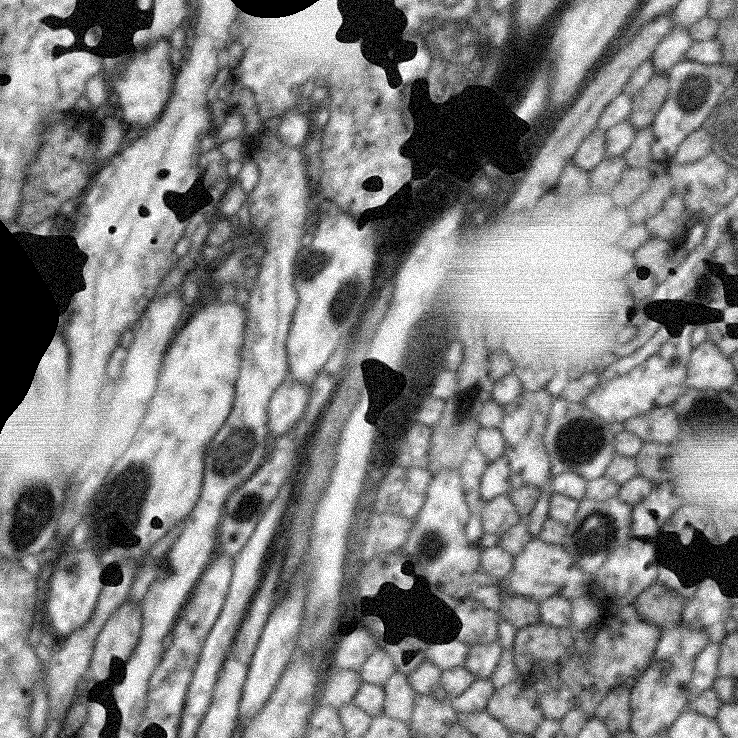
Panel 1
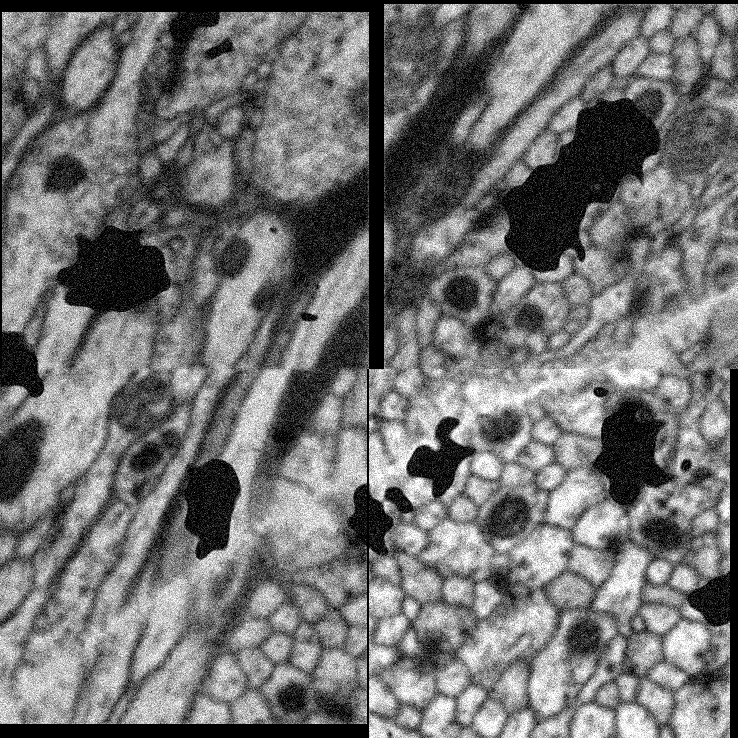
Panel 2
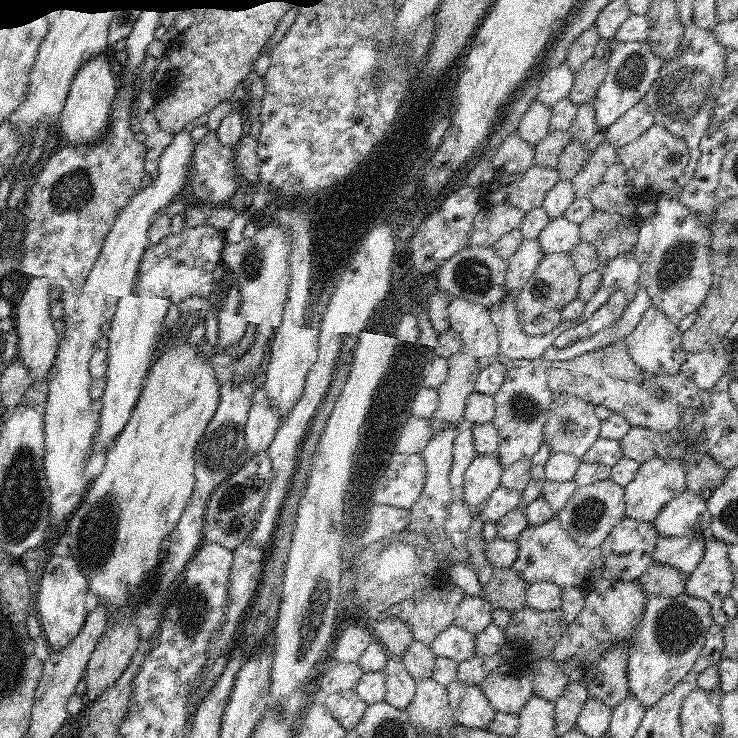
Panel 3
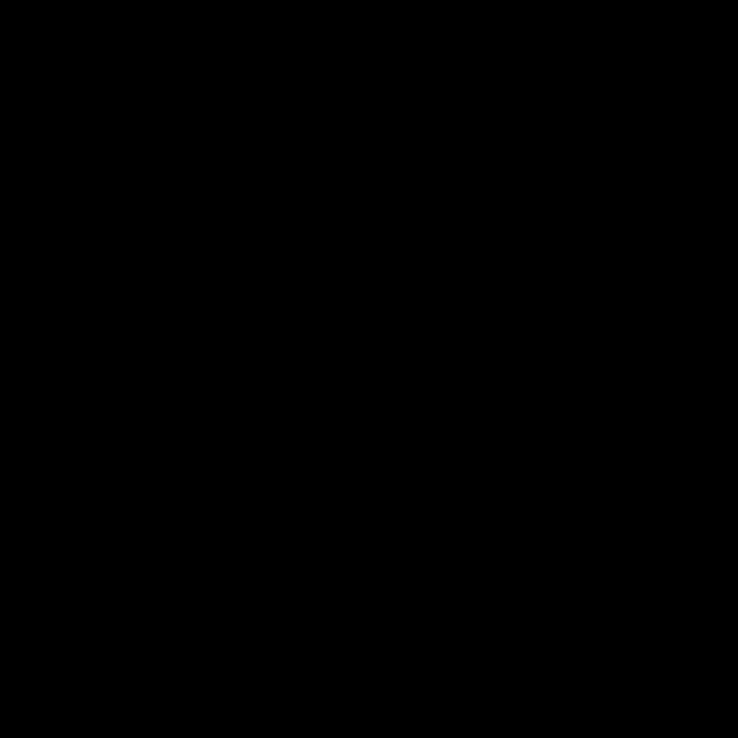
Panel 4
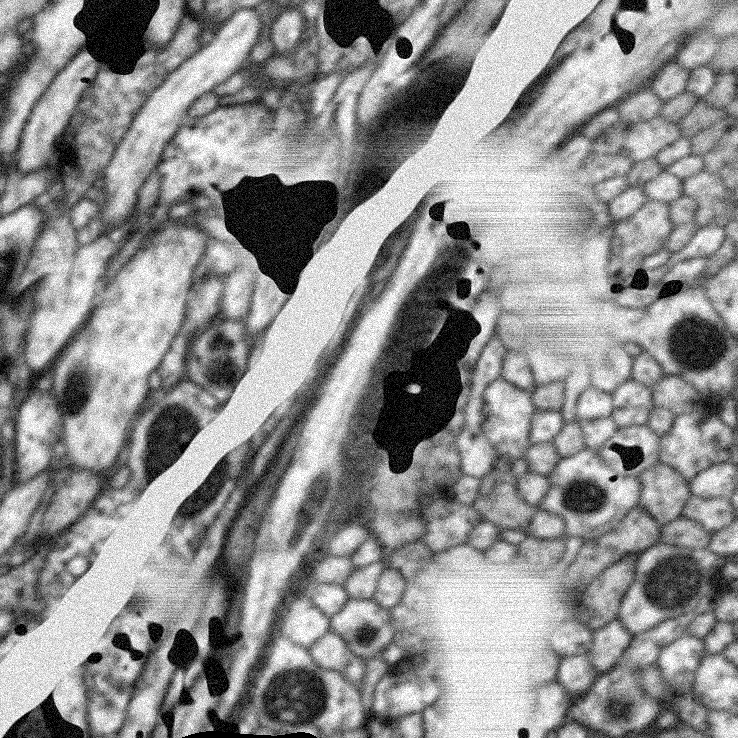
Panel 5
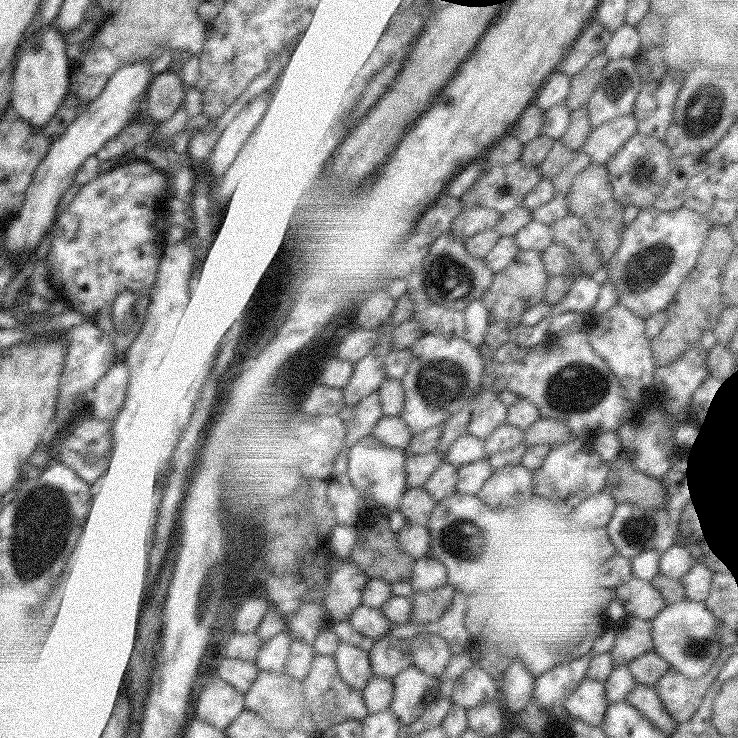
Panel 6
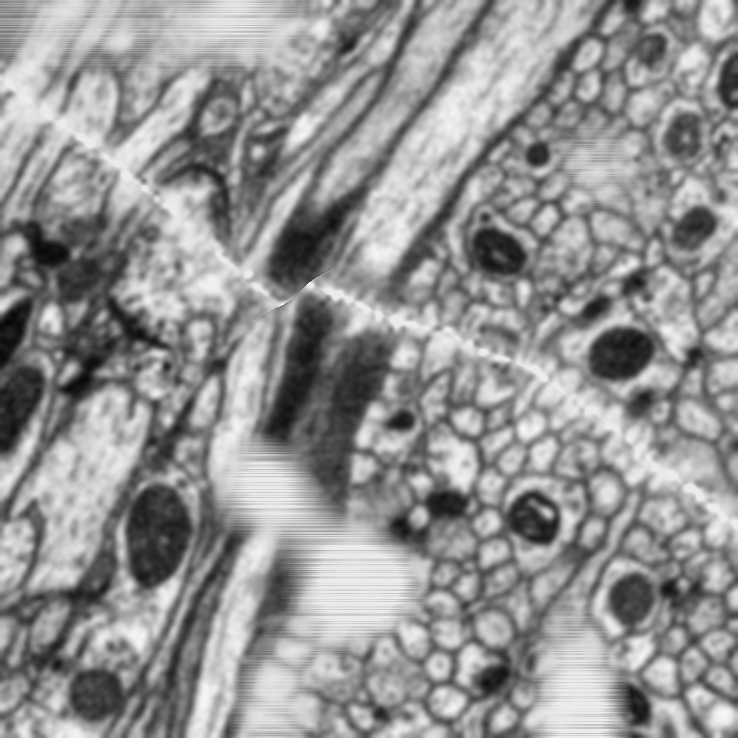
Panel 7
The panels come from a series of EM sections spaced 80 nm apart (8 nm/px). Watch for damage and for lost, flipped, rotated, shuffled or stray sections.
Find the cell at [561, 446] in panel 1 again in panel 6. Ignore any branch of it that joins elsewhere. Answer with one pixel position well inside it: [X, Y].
[490, 413]

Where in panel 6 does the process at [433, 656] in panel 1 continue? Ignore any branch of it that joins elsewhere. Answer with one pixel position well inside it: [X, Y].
[371, 623]

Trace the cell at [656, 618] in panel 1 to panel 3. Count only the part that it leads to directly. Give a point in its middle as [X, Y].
[663, 580]

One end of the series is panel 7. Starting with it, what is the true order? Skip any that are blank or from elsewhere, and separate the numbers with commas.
7, 6, 5, 3, 2, 1

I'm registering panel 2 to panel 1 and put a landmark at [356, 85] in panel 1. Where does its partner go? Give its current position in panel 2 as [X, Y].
[298, 76]

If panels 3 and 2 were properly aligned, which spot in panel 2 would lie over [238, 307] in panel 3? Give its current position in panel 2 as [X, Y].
[214, 306]

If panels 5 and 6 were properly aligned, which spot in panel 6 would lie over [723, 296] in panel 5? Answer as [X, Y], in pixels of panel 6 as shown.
[603, 344]

